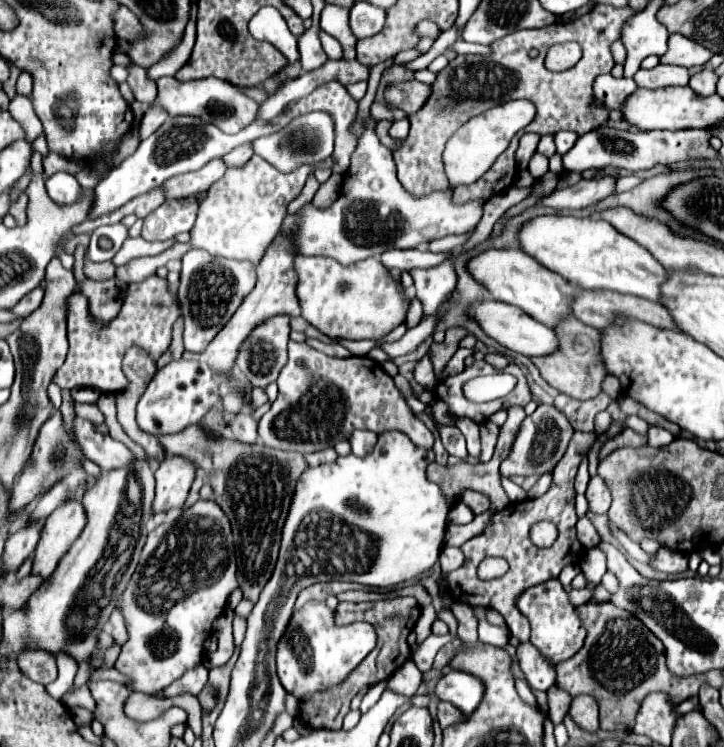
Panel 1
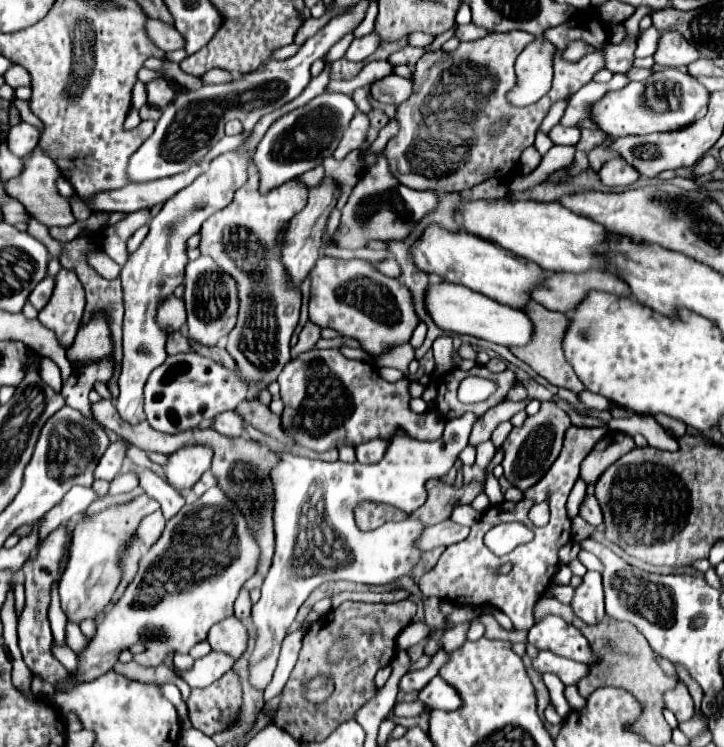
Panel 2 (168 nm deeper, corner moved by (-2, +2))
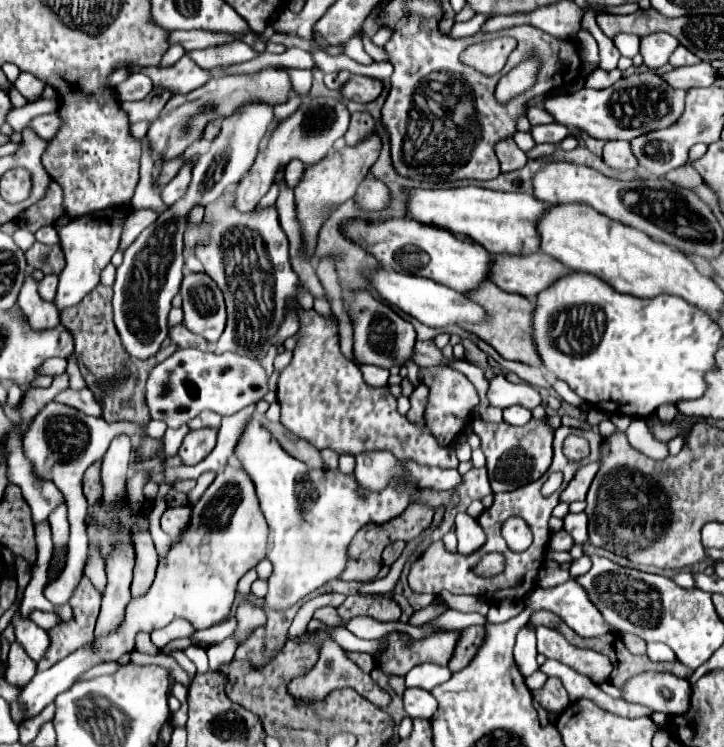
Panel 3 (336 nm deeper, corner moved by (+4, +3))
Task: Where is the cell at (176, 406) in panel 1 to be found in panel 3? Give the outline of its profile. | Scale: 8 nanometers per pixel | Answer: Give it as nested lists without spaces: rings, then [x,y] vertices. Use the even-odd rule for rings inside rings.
[[[186,348],[186,350],[176,350],[170,358],[154,366],[154,370],[148,376],[146,382],[146,402],[150,408],[150,414],[154,420],[164,420],[170,428],[178,428],[198,416],[202,410],[212,410],[220,416],[232,416],[238,410],[256,404],[264,398],[268,392],[268,376],[264,368],[260,366],[258,360],[250,360],[246,356],[238,356],[234,352],[224,352],[224,354],[212,354],[212,352],[202,352],[196,348]]]

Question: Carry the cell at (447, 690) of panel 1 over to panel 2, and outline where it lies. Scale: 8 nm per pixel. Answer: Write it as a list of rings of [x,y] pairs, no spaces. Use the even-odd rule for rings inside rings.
[[[442,677],[432,679],[418,695],[420,701],[424,701],[430,709],[458,709],[462,705],[460,695],[456,693],[456,689],[452,689],[452,685],[448,685]]]

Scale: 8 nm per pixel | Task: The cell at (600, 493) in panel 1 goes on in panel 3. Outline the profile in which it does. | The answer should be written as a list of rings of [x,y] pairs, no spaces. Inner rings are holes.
[[[580,512],[580,514],[568,514],[564,518],[564,530],[572,536],[574,544],[584,544],[588,540],[588,530],[586,530],[586,514]]]

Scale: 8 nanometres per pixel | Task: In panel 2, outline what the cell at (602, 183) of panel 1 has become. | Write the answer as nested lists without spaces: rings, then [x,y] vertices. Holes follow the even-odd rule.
[[[618,157],[618,159],[608,161],[598,171],[598,177],[606,187],[628,187],[640,177],[640,173],[634,167],[630,167],[624,159]]]

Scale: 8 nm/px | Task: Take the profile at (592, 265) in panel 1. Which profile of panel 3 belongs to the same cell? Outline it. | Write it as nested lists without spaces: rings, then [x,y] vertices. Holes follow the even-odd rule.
[[[460,186],[444,190],[410,190],[408,214],[420,224],[450,230],[452,234],[464,234],[476,244],[484,246],[490,254],[530,254],[540,250],[540,238],[536,232],[536,220],[546,206],[530,194],[496,192],[478,186]]]

